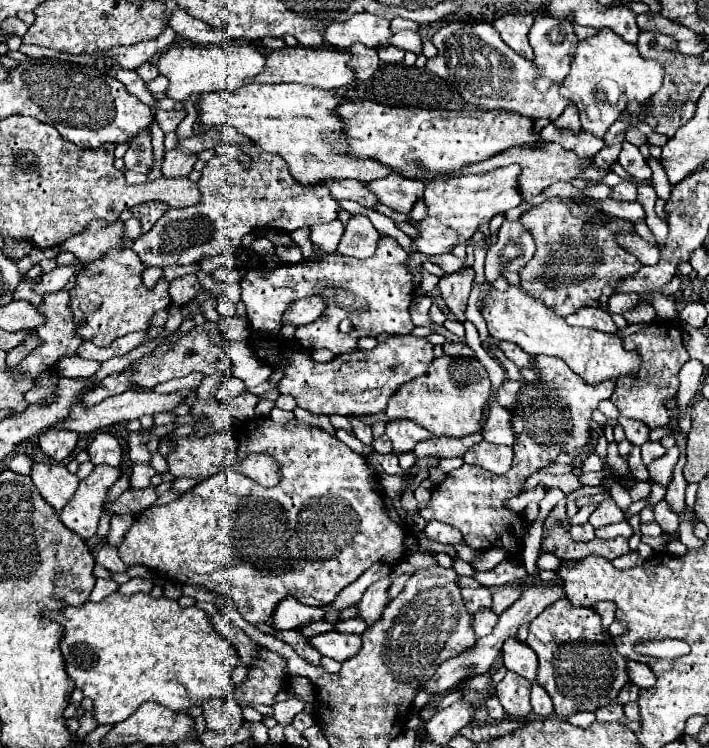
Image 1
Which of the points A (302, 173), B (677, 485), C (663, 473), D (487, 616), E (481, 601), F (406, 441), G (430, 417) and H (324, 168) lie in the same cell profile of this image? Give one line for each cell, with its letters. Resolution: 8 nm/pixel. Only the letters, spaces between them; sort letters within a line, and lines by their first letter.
A H
B
C
D
E
F
G

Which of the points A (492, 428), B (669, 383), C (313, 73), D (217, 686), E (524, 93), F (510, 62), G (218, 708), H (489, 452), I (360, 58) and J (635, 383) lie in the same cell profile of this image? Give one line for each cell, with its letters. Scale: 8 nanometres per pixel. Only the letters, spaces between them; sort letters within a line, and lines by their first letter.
A
B J
C
D
E F
G
H
I

